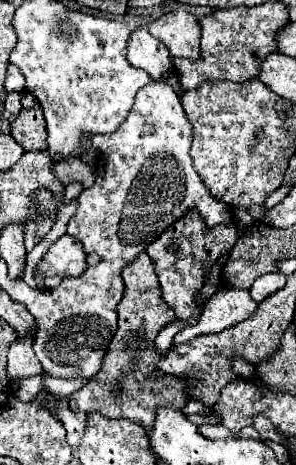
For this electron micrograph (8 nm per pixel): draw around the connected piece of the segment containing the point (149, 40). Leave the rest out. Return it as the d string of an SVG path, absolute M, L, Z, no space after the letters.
M139 28L137 32L131 34L127 50L129 50L127 60L135 68L149 72L149 76L153 80L165 80L165 82L173 84L173 90L179 96L183 94L179 76L175 74L175 66L173 66L173 60L169 56L167 48L163 48L163 44L157 38L153 38L145 28Z

